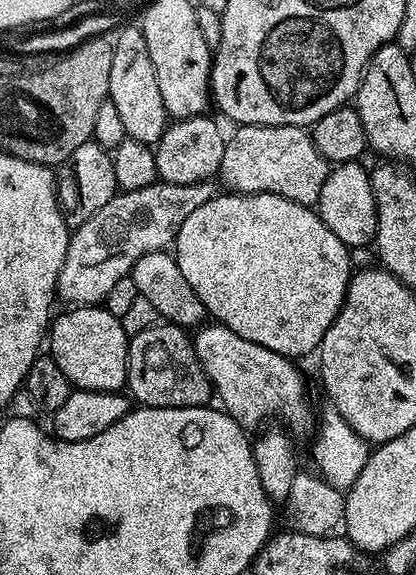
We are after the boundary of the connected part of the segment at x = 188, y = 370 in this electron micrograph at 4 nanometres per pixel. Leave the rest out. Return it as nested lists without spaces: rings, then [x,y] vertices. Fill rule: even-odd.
[[[169,322],[157,323],[129,337],[126,367],[129,395],[135,401],[138,399],[139,405],[148,408],[200,408],[209,405],[212,400],[210,380],[198,361],[194,341],[187,329]]]

